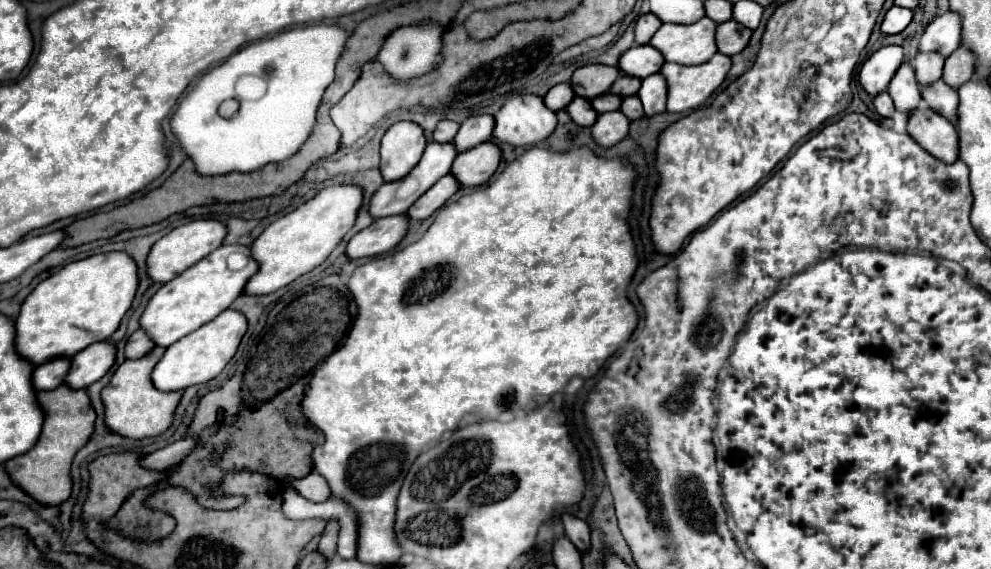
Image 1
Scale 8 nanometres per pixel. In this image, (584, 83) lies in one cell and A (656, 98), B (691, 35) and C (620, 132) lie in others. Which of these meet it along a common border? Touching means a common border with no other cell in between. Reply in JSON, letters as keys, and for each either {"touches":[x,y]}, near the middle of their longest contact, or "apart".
{"A":"apart","B":"apart","C":"apart"}

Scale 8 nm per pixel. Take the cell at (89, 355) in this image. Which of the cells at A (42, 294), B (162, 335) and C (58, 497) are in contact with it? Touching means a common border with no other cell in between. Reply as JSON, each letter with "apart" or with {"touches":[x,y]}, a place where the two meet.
{"A":{"touches":[88,346]},"B":"apart","C":{"touches":[73,387]}}

